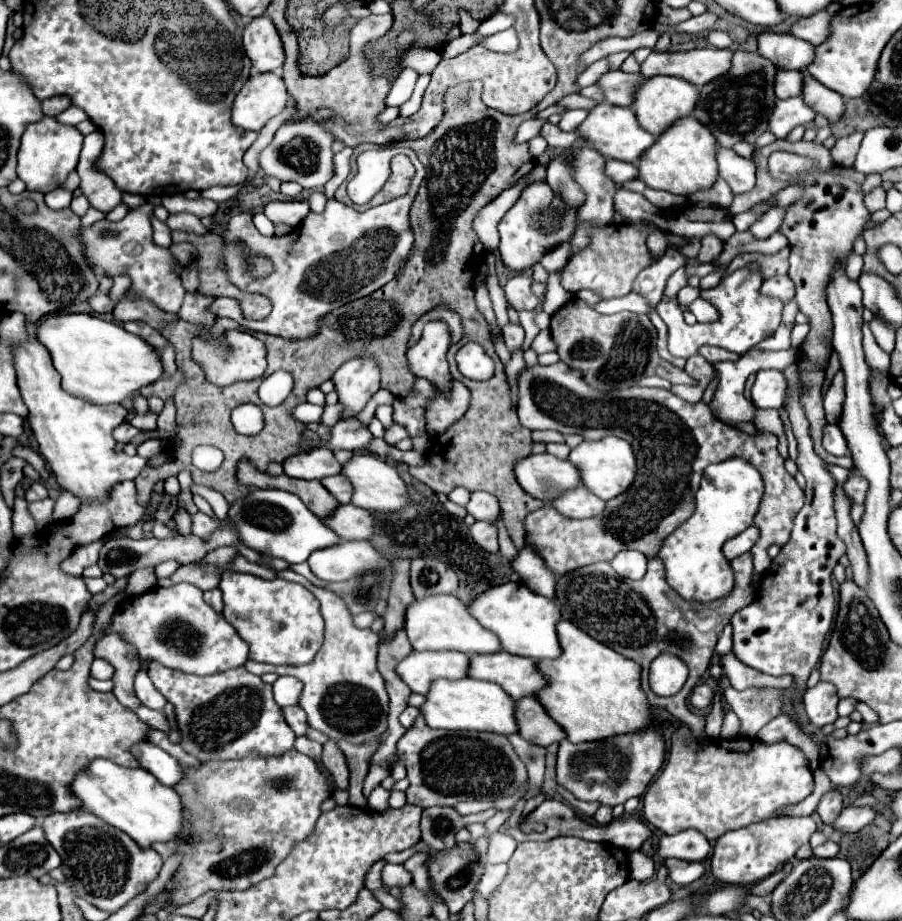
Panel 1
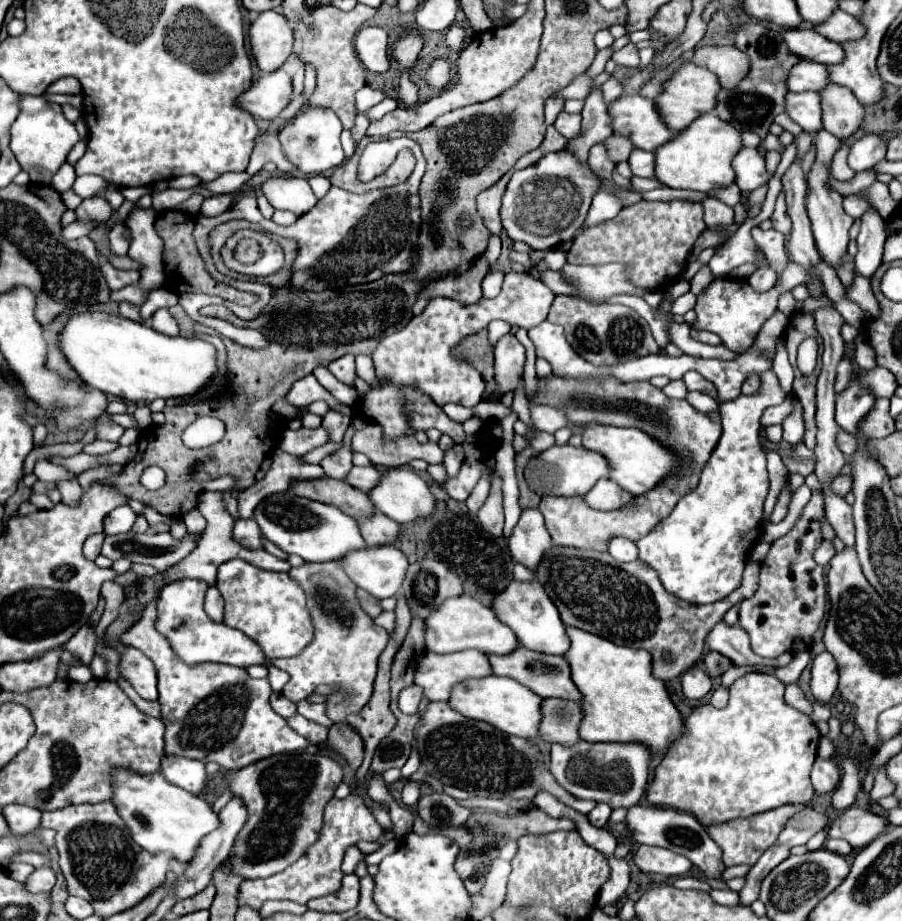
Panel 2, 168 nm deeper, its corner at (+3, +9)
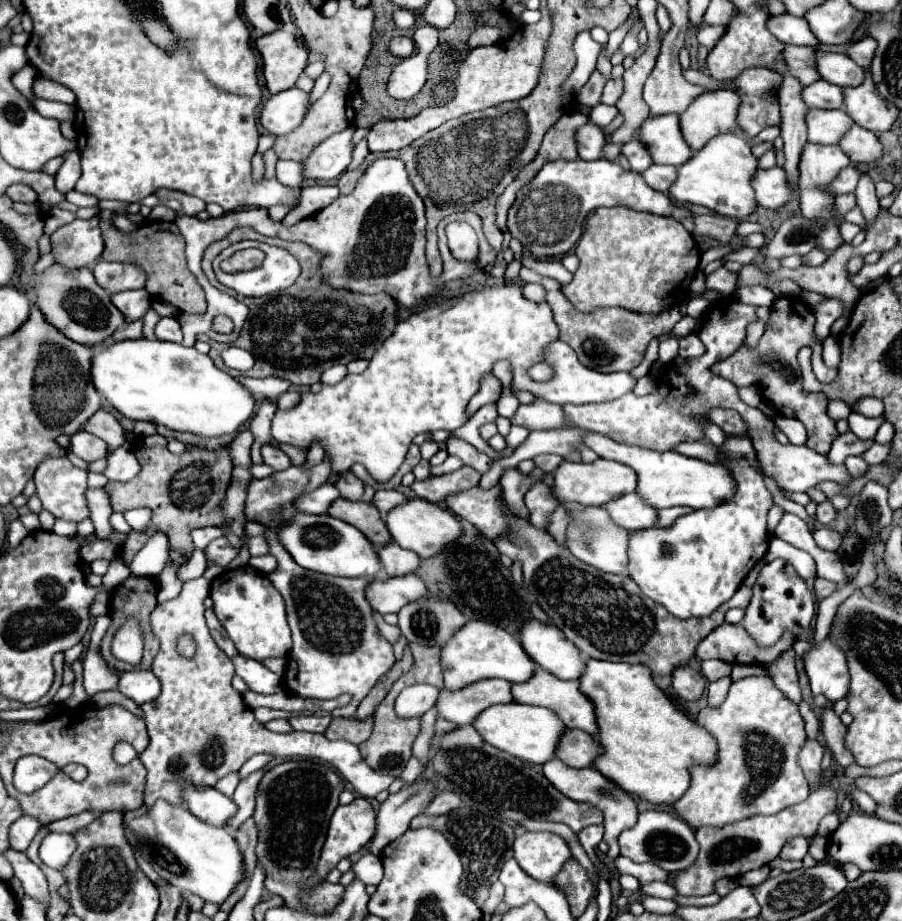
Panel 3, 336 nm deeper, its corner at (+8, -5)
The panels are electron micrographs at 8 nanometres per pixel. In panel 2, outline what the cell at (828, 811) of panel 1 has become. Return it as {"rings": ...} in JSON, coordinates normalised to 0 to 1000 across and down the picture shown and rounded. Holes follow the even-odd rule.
{"rings":[[[905,822],[900,833],[900,852],[905,859],[916,861],[922,859],[931,848],[931,835],[922,822]]]}

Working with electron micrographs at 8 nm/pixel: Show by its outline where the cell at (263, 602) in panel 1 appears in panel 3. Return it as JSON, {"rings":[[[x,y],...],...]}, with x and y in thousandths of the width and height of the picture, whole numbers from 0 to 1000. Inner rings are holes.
{"rings":[[[276,613],[249,620],[234,633],[234,650],[241,672],[269,713],[292,720],[300,713],[320,711],[325,698],[318,679],[316,653],[312,650],[312,644],[303,637],[303,633],[298,633],[298,626],[294,622]]]}

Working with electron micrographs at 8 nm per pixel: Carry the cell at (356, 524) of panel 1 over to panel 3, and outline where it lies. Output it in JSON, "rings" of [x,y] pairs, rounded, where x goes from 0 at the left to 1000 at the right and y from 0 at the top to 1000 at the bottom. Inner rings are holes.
{"rings":[[[433,587],[420,596],[420,607],[425,613],[425,622],[431,626],[460,622],[460,618],[465,616],[465,605],[458,598],[440,594],[438,587]]]}

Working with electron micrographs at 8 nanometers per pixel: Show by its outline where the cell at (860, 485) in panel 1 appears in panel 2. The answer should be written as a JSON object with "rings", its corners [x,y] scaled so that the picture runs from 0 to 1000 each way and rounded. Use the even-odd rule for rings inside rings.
{"rings":[[[925,518],[925,522],[922,522],[922,533],[927,535],[927,537],[931,537],[931,540],[936,540],[940,533],[945,531],[945,520],[940,520],[940,518]]]}

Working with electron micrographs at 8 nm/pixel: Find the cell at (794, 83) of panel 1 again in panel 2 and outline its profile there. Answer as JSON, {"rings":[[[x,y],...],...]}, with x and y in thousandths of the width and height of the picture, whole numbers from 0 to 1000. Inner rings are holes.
{"rings":[[[887,66],[874,84],[876,99],[911,99],[920,90],[916,71]]]}

